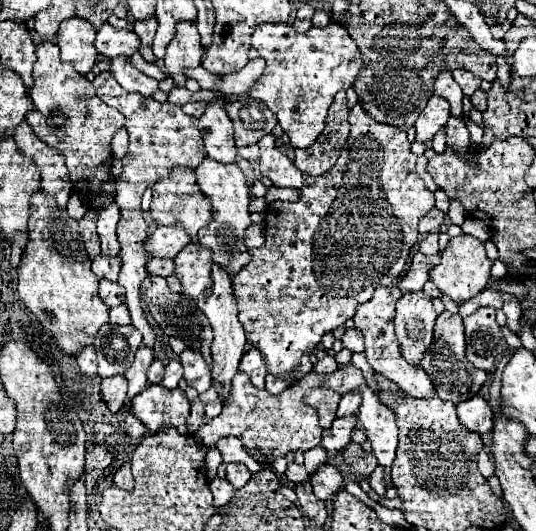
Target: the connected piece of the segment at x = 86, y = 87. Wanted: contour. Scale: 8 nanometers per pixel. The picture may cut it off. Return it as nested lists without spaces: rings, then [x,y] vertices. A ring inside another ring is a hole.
[[[40,42],[36,46],[38,60],[34,64],[34,86],[30,98],[34,110],[26,116],[26,122],[34,134],[48,146],[54,146],[64,158],[74,192],[88,200],[88,208],[96,214],[114,202],[114,194],[102,194],[102,186],[110,182],[112,162],[112,138],[124,126],[124,116],[106,106],[92,82],[78,74],[70,64],[60,62],[58,46],[52,42]],[[94,200],[102,200],[102,206],[94,206]]]

